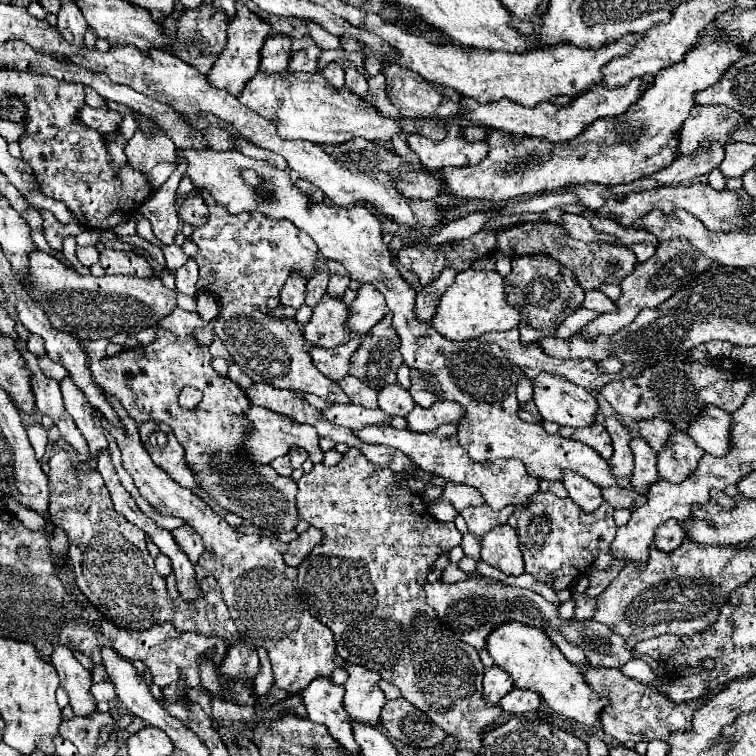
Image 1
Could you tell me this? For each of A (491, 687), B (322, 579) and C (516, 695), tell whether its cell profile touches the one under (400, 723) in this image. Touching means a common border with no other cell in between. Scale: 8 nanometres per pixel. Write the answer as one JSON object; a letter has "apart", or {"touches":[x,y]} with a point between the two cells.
{"A":"apart","B":{"touches":[424,712]},"C":"apart"}

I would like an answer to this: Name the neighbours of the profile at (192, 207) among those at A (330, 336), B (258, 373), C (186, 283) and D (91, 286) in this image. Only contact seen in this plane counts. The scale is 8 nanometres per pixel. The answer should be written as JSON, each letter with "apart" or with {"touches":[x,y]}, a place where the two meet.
{"A":"apart","B":{"touches":[207,208]},"C":"apart","D":"apart"}

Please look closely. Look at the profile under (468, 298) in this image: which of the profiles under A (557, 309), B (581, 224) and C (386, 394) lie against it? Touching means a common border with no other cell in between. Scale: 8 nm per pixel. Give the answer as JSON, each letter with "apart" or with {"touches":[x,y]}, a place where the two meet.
{"A":{"touches":[510,302]},"B":"apart","C":"apart"}

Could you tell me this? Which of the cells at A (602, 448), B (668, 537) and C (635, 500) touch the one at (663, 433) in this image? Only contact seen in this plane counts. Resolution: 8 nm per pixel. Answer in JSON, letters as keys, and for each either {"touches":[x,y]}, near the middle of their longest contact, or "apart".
{"A":"apart","B":"apart","C":"apart"}

